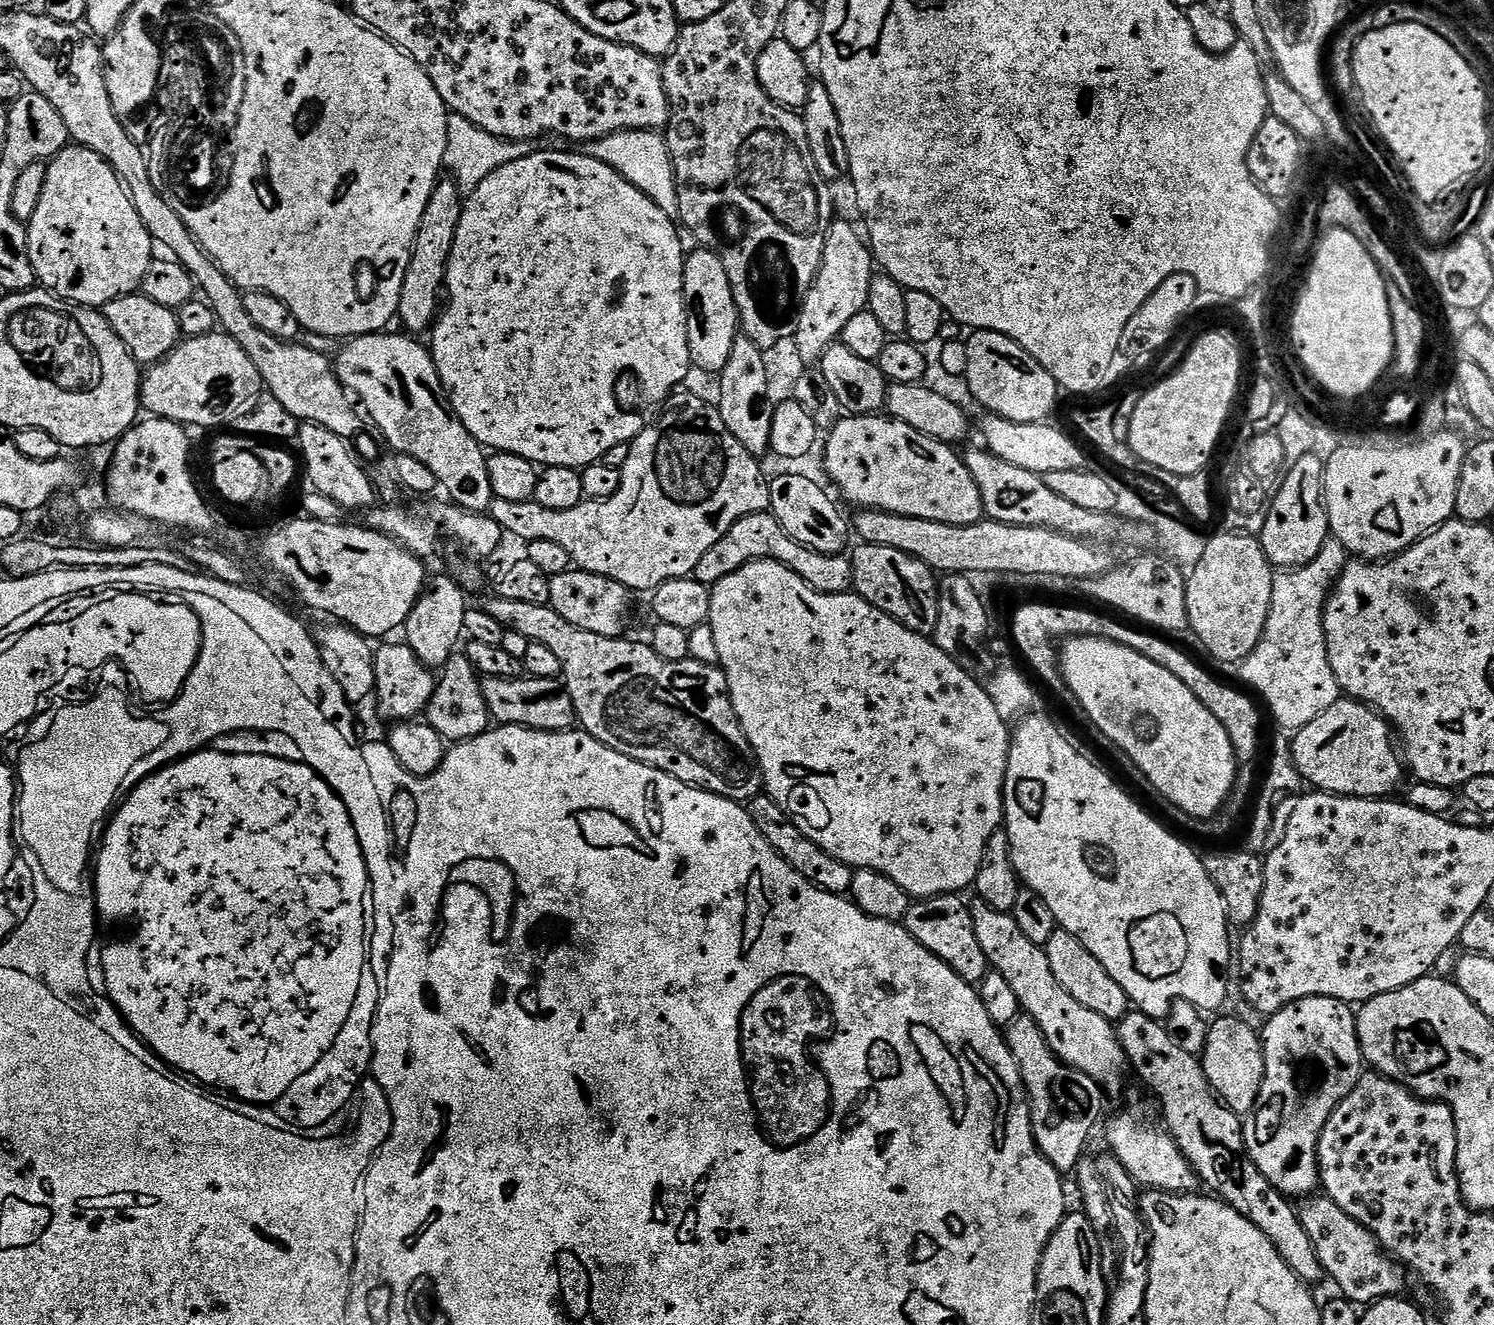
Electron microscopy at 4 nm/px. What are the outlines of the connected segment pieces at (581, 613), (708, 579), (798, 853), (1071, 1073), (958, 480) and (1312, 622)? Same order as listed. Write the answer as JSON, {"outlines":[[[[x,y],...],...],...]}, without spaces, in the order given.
{"outlines":[[[[573,570],[552,577],[550,604],[566,622],[578,626],[578,630],[590,630],[590,634],[602,634],[606,638],[623,637],[632,620],[632,589],[622,586],[605,576]]],[[[771,511],[755,512],[734,522],[728,533],[714,542],[710,550],[706,550],[702,562],[698,562],[694,579],[711,586],[755,560],[773,560],[794,570],[794,574],[798,574],[811,588],[822,594],[842,594],[852,592],[854,588],[854,566],[847,555],[822,554],[802,546],[802,542],[794,542],[794,538],[782,530],[778,518]]],[[[767,794],[755,796],[750,802],[750,811],[754,818],[754,826],[758,826],[758,830],[762,830],[762,838],[766,838],[766,842],[770,842],[770,846],[774,846],[777,854],[791,868],[798,870],[798,874],[802,874],[802,878],[806,878],[806,882],[835,896],[847,897],[851,893],[854,869],[848,864],[838,862],[838,858],[826,854],[826,850],[822,850],[822,846],[810,842],[810,838],[806,838],[806,834],[802,834],[802,830],[798,830],[798,826],[794,826],[792,819],[784,813],[782,806],[778,806],[778,802],[774,802],[772,796]]],[[[1022,1014],[1006,1030],[1006,1039],[1028,1090],[1028,1102],[1032,1105],[1032,1137],[1036,1139],[1040,1152],[1060,1173],[1075,1173],[1076,1167],[1085,1159],[1084,1147],[1104,1108],[1105,1093],[1101,1085],[1085,1072],[1063,1064],[1048,1045],[1040,1027],[1027,1014]]],[[[887,414],[839,419],[827,433],[824,468],[857,509],[878,508],[943,524],[976,524],[985,515],[978,486],[949,445],[930,438]]],[[[1329,538],[1322,550],[1318,550],[1318,558],[1306,566],[1280,570],[1273,575],[1272,605],[1264,636],[1239,665],[1238,671],[1266,708],[1268,703],[1273,718],[1284,728],[1305,728],[1318,718],[1318,714],[1326,714],[1326,710],[1341,699],[1340,683],[1338,678],[1334,678],[1326,650],[1324,605],[1328,603],[1336,579],[1349,563],[1350,553],[1346,546],[1342,546],[1340,540]]]]}

